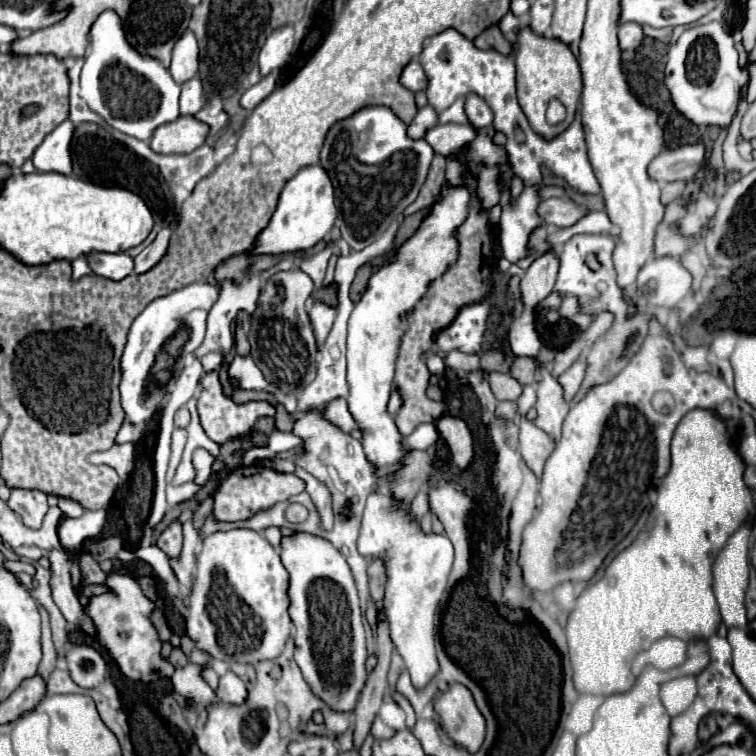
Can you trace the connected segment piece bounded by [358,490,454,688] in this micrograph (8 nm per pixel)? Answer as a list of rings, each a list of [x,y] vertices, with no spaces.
[[[376,490],[368,498],[364,510],[358,552],[366,558],[384,558],[386,562],[388,582],[384,612],[390,624],[390,636],[400,656],[404,658],[404,664],[412,676],[412,684],[416,688],[422,688],[438,672],[434,650],[434,618],[438,600],[446,590],[446,580],[454,560],[454,548],[446,536],[422,534],[420,526],[410,520],[408,510],[400,510],[400,506],[386,494],[386,490]]]

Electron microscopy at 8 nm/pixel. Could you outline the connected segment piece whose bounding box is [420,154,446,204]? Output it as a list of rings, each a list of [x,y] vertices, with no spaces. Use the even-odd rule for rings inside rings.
[[[434,156],[434,162],[430,166],[430,172],[428,172],[428,178],[420,190],[420,200],[430,204],[434,202],[434,198],[438,196],[438,190],[442,186],[442,180],[444,180],[444,170],[446,170],[446,158],[444,156]]]

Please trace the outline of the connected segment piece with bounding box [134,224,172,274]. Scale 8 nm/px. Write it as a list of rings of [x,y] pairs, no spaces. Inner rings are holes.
[[[170,224],[162,226],[162,230],[156,234],[152,246],[150,246],[150,248],[144,248],[144,250],[134,258],[134,272],[136,272],[136,274],[142,274],[142,272],[150,270],[150,268],[164,256],[166,248],[168,248],[170,232],[172,232],[172,226],[170,226]]]

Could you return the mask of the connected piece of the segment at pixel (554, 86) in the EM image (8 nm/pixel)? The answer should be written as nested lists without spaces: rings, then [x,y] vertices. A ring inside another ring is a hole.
[[[522,28],[518,32],[520,48],[516,50],[516,84],[518,84],[518,100],[520,106],[532,126],[534,132],[538,132],[542,138],[552,140],[554,136],[560,136],[574,120],[580,94],[582,94],[582,76],[580,66],[574,54],[566,44],[560,40],[536,36],[530,28]],[[552,98],[558,98],[566,106],[566,120],[558,126],[550,126],[546,122],[546,108]]]

